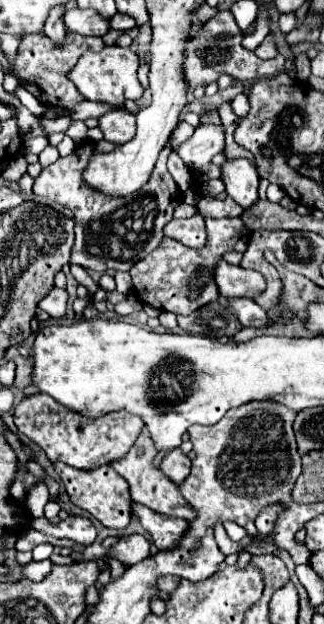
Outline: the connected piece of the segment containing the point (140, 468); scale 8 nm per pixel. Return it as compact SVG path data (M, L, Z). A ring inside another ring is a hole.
M143 427L143 433L139 433L135 445L129 449L127 457L113 461L111 467L129 483L129 491L131 491L131 499L137 503L143 503L145 507L163 513L163 515L171 515L171 517L181 517L185 521L191 521L195 517L195 511L191 507L187 507L185 499L179 493L177 485L171 485L171 481L167 481L167 477L161 473L161 469L157 469L153 465L153 459L159 451L155 449L155 443L151 441L151 435L147 433L147 427Z

